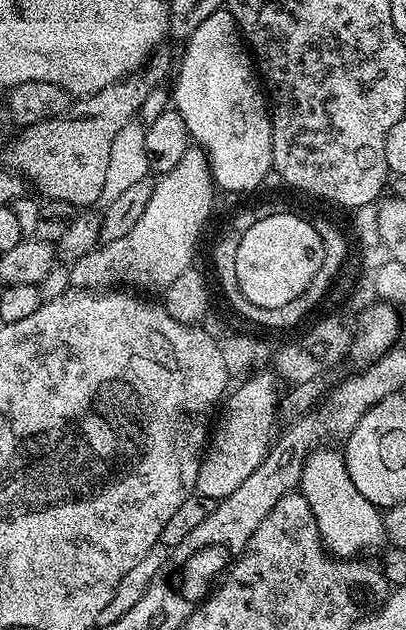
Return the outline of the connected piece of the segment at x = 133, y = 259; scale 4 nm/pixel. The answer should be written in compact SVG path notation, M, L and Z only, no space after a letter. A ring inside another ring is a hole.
M190 145L179 165L156 180L151 201L147 201L147 210L131 228L131 233L119 237L119 241L101 243L96 249L88 251L79 262L72 264L72 286L77 289L169 287L179 273L194 266L193 250L197 247L197 238L205 222L210 222L209 210L214 192L208 157L200 147Z

